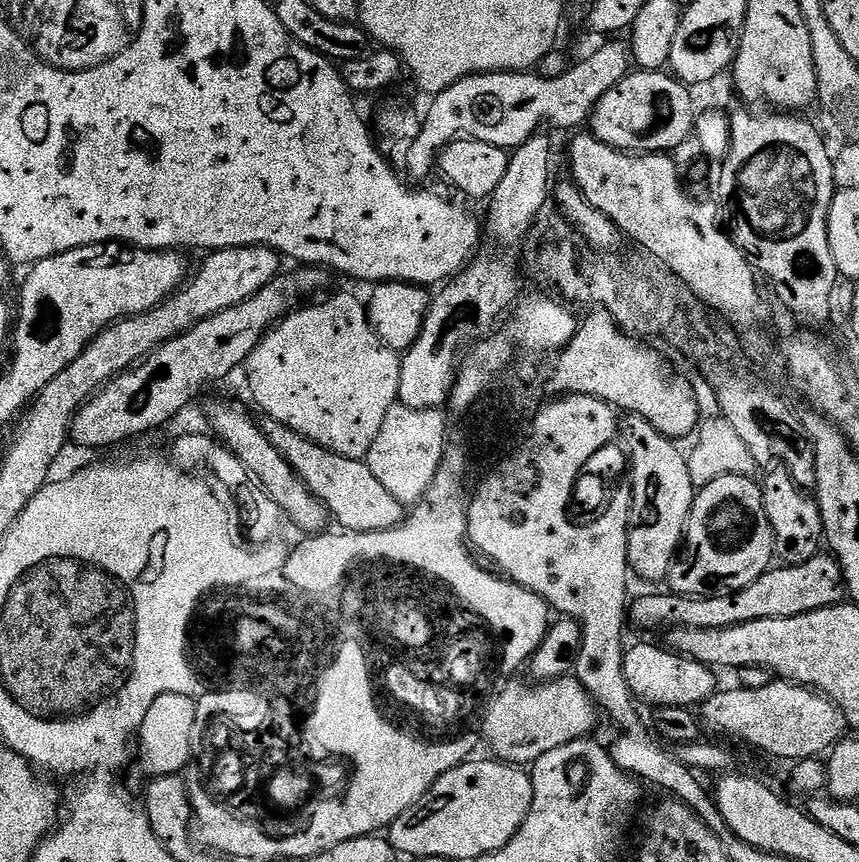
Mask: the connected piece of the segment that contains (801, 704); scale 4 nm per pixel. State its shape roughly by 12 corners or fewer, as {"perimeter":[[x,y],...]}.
{"perimeter":[[779,678],[704,701],[702,720],[768,756],[819,757],[840,709]]}

